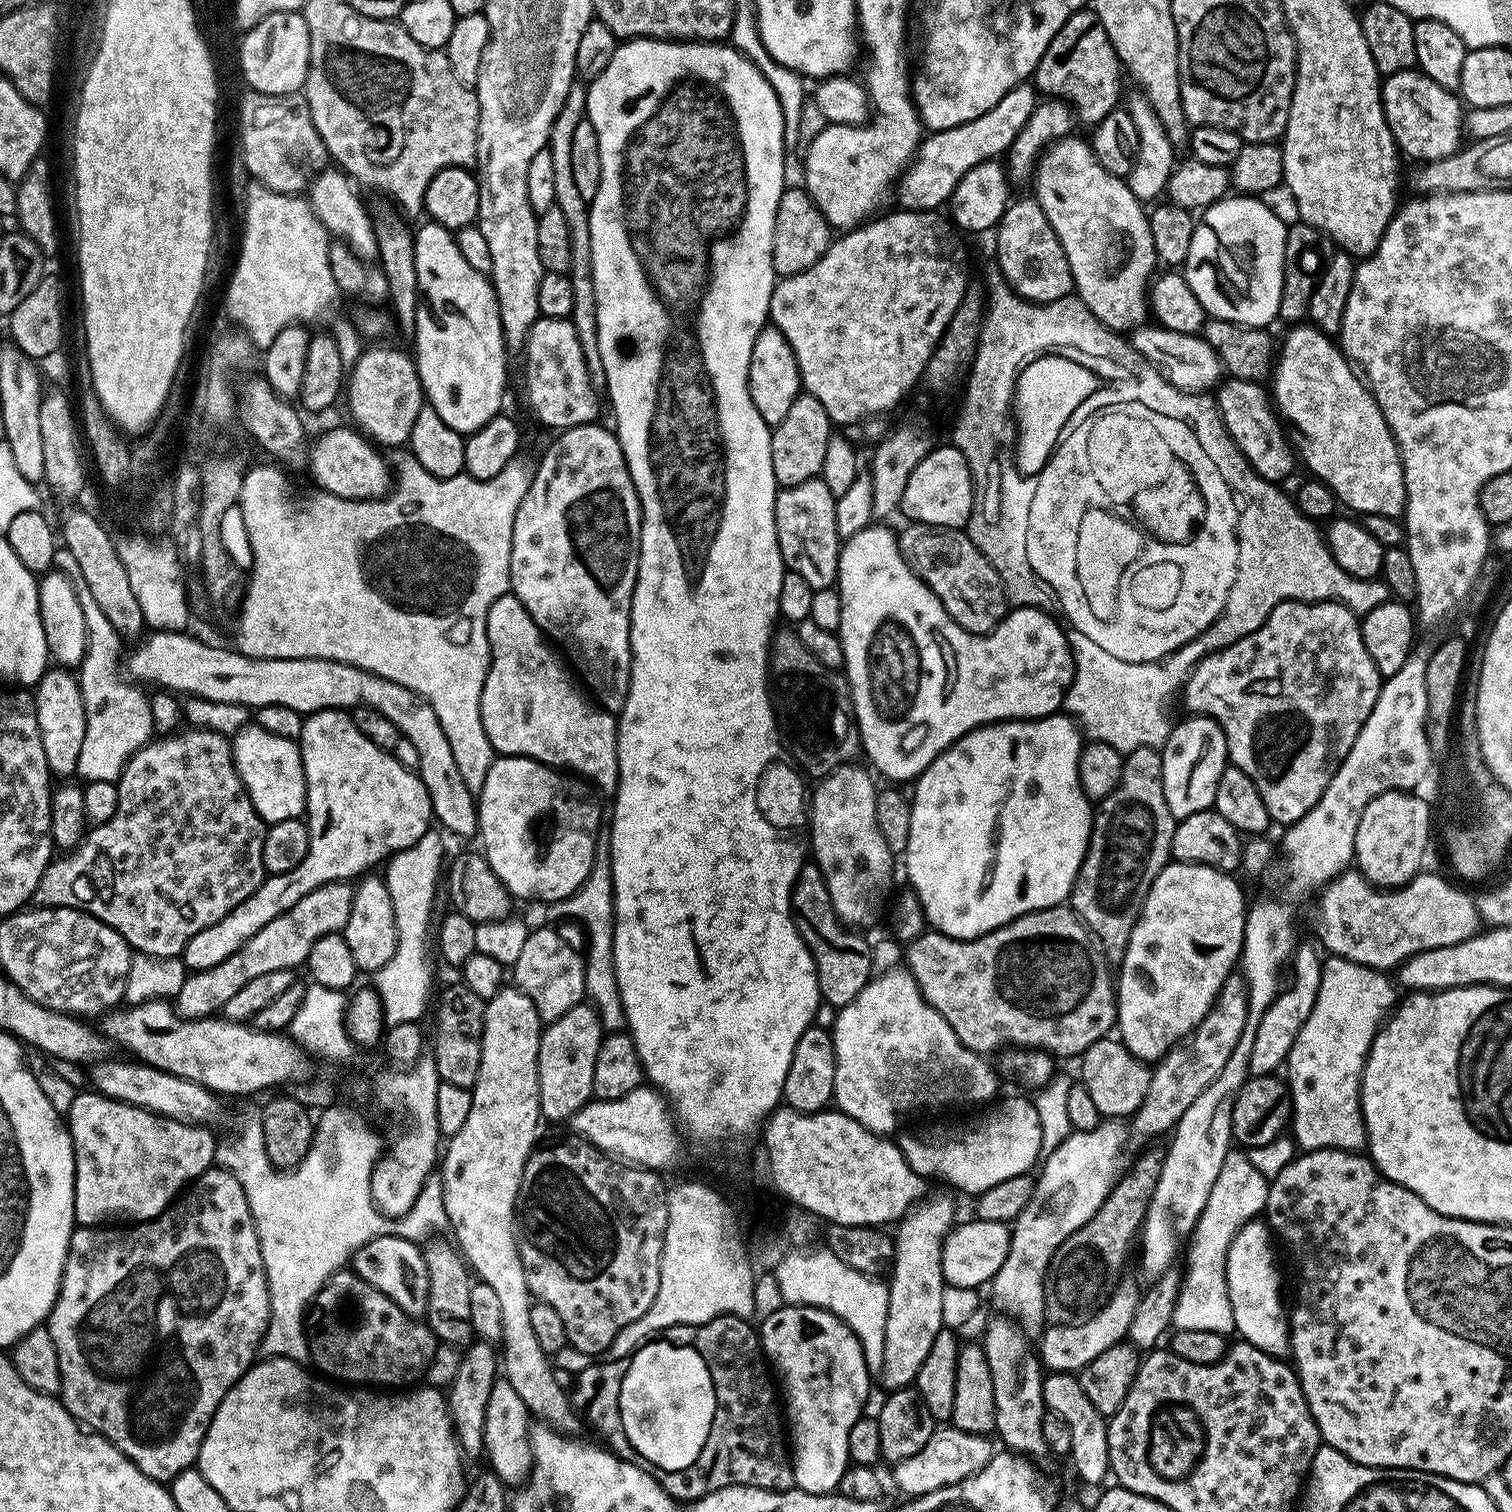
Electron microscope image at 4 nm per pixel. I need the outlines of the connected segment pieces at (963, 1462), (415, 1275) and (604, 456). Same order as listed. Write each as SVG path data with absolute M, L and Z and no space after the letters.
M953 1426L939 1427L932 1433L922 1450L893 1465L894 1482L897 1488L910 1498L932 1493L942 1486L956 1485L988 1464L994 1455L994 1447L992 1448L990 1440L985 1435L972 1435Z
M375 1236L366 1246L356 1251L351 1267L372 1288L386 1294L408 1316L423 1317L428 1311L430 1278L426 1274L426 1262L421 1245L401 1236Z
M593 422L563 429L557 435L560 437L545 450L540 465L534 468L531 473L526 498L522 498L522 506L518 506L518 514L514 514L512 549L510 550L510 578L512 579L510 592L511 595L516 596L522 602L522 606L526 606L530 618L534 618L534 622L539 626L545 637L559 645L562 652L562 647L564 647L565 653L563 652L563 655L570 661L571 667L578 673L579 679L594 693L596 703L608 712L618 714L626 706L626 698L632 681L630 626L632 625L632 599L636 589L638 562L640 561L641 514L640 499L636 493L634 482L630 478L630 470L626 466L626 458L622 454L620 440L611 427L603 428L602 425L603 423Z

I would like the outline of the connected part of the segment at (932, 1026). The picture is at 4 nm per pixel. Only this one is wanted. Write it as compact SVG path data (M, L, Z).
M885 970L880 975L873 975L858 998L837 1011L836 1027L831 1029L831 1033L836 1055L835 1107L878 1136L892 1134L888 1132L894 1131L900 1119L911 1112L932 1112L935 1108L952 1108L955 1104L987 1105L997 1099L997 1069L993 1065L992 1069L981 1053L962 1046L950 1022L946 1022L930 1002L926 1002L918 982L907 970Z

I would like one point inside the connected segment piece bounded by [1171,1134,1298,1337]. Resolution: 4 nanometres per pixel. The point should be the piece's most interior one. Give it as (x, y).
(1240, 1193)

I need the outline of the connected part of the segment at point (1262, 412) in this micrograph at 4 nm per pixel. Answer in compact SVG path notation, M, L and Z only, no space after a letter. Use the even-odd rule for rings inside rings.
M1229 379L1215 389L1214 399L1230 438L1243 450L1252 469L1264 480L1281 482L1286 479L1292 472L1294 449L1286 435L1285 425L1270 403L1265 385L1254 380Z

